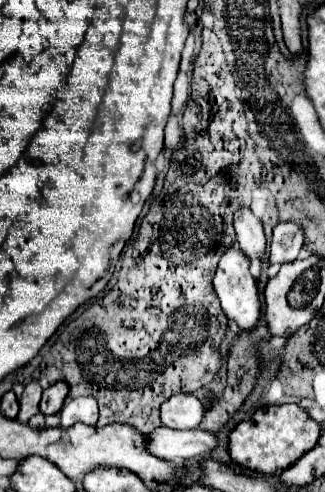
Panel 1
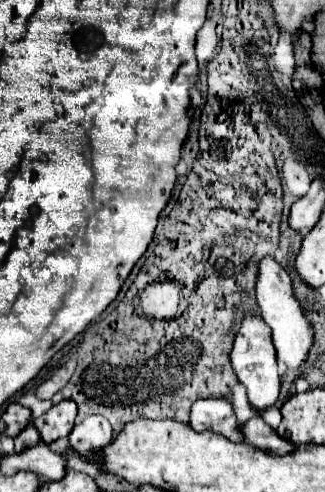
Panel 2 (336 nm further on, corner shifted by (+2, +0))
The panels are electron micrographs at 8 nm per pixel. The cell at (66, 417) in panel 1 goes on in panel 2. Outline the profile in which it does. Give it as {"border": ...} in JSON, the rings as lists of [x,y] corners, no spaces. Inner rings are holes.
{"border":[[[90,415],[84,421],[74,425],[68,439],[74,451],[90,457],[96,449],[112,441],[112,427],[102,415]]]}

